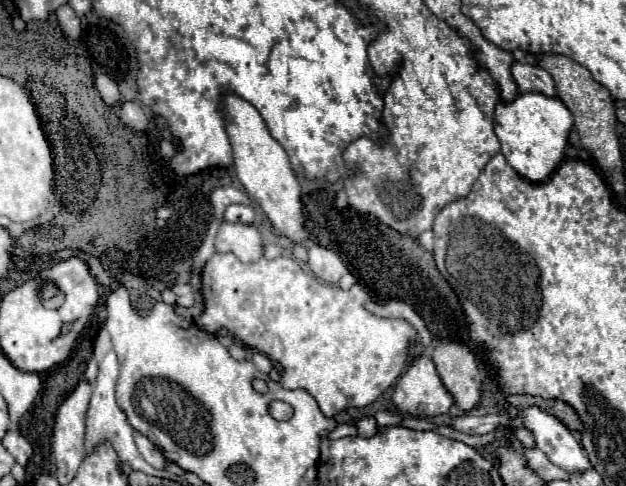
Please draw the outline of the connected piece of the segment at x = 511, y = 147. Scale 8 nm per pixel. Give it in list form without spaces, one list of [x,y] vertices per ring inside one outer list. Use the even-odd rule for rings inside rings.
[[[522,92],[512,102],[500,100],[494,110],[494,132],[508,164],[526,180],[542,182],[564,160],[564,146],[572,128],[572,112],[556,96]]]

